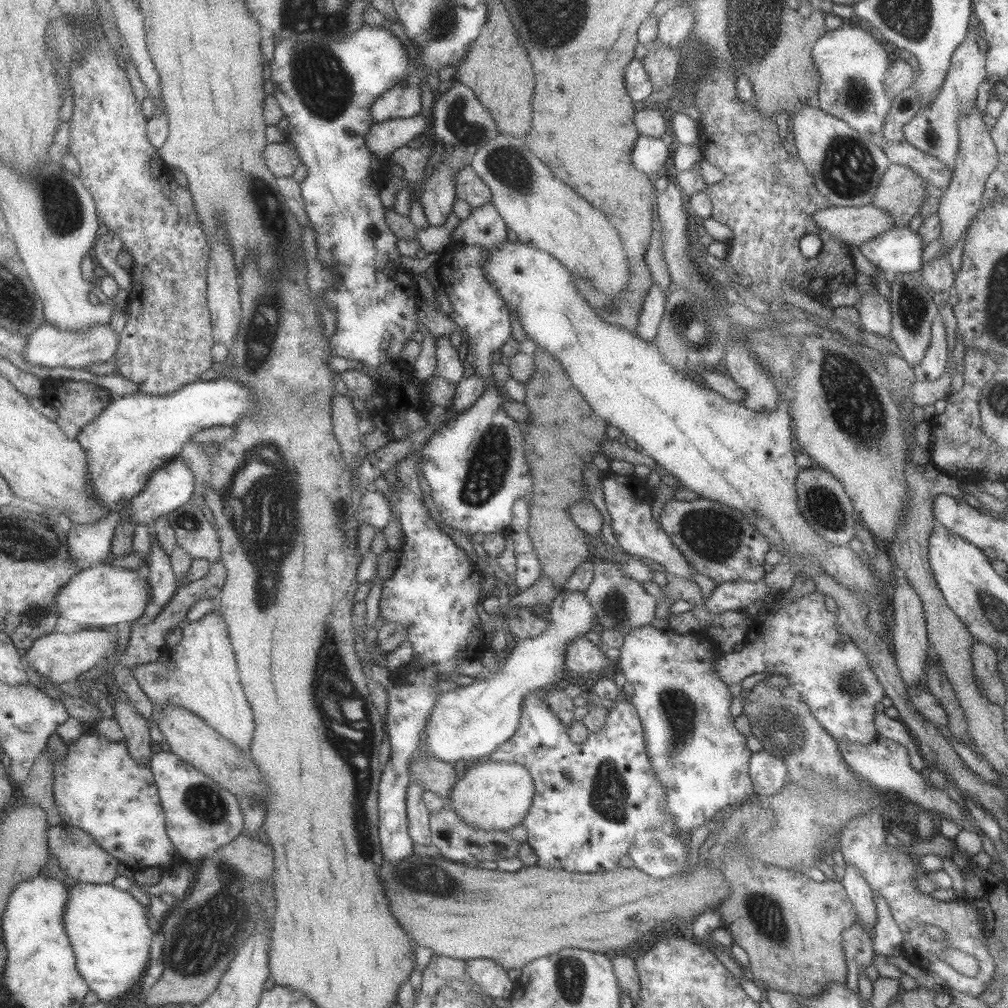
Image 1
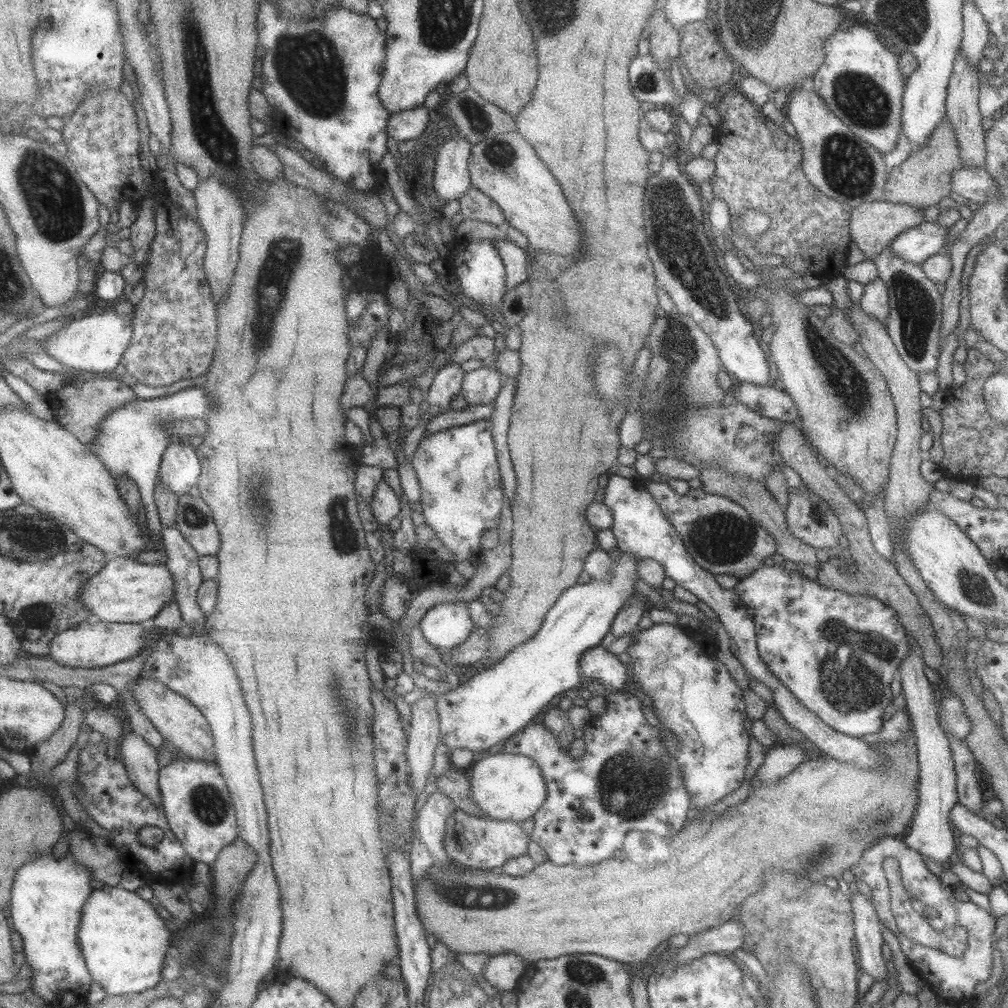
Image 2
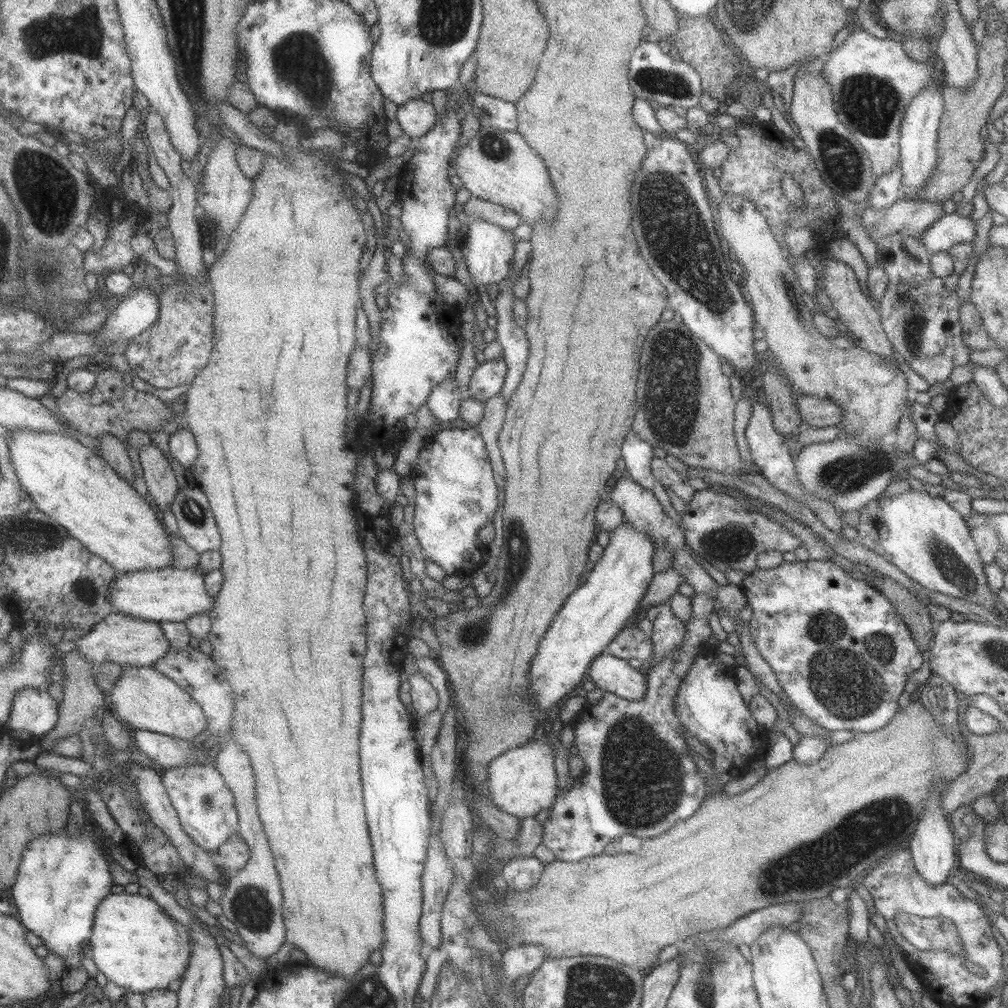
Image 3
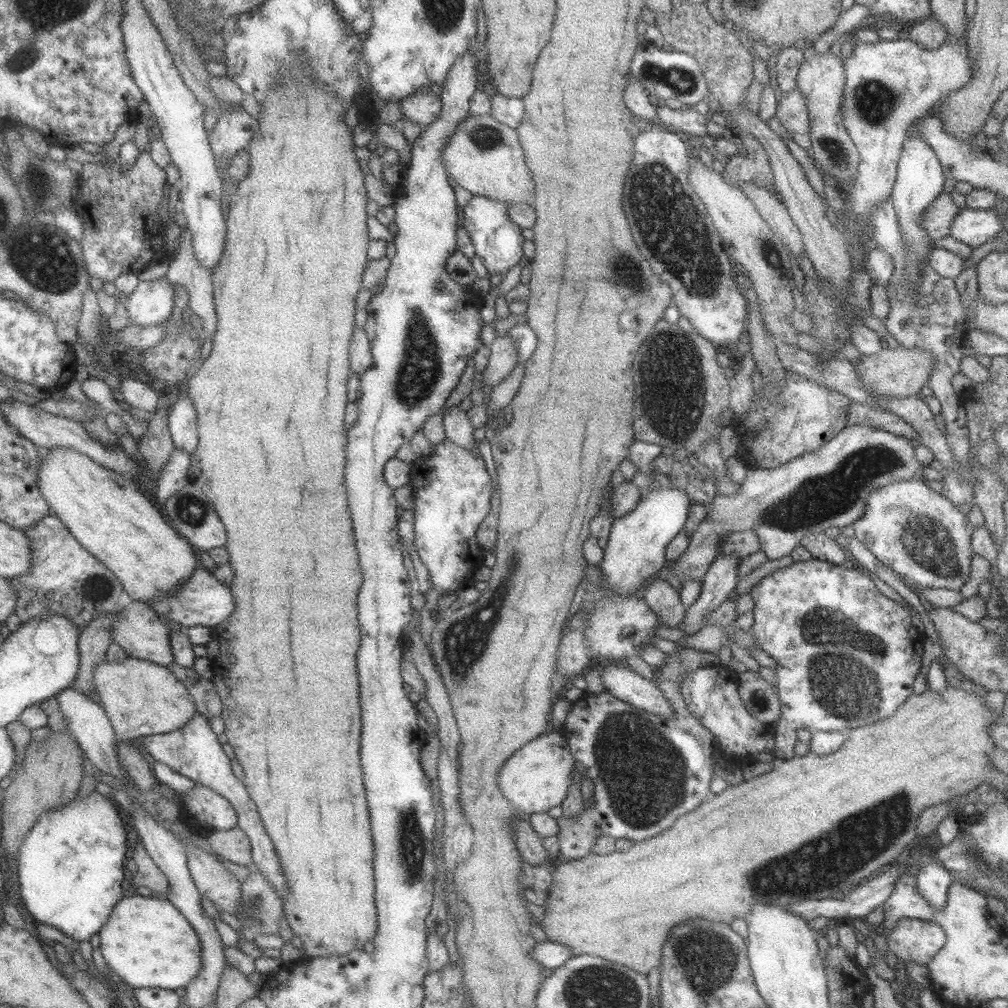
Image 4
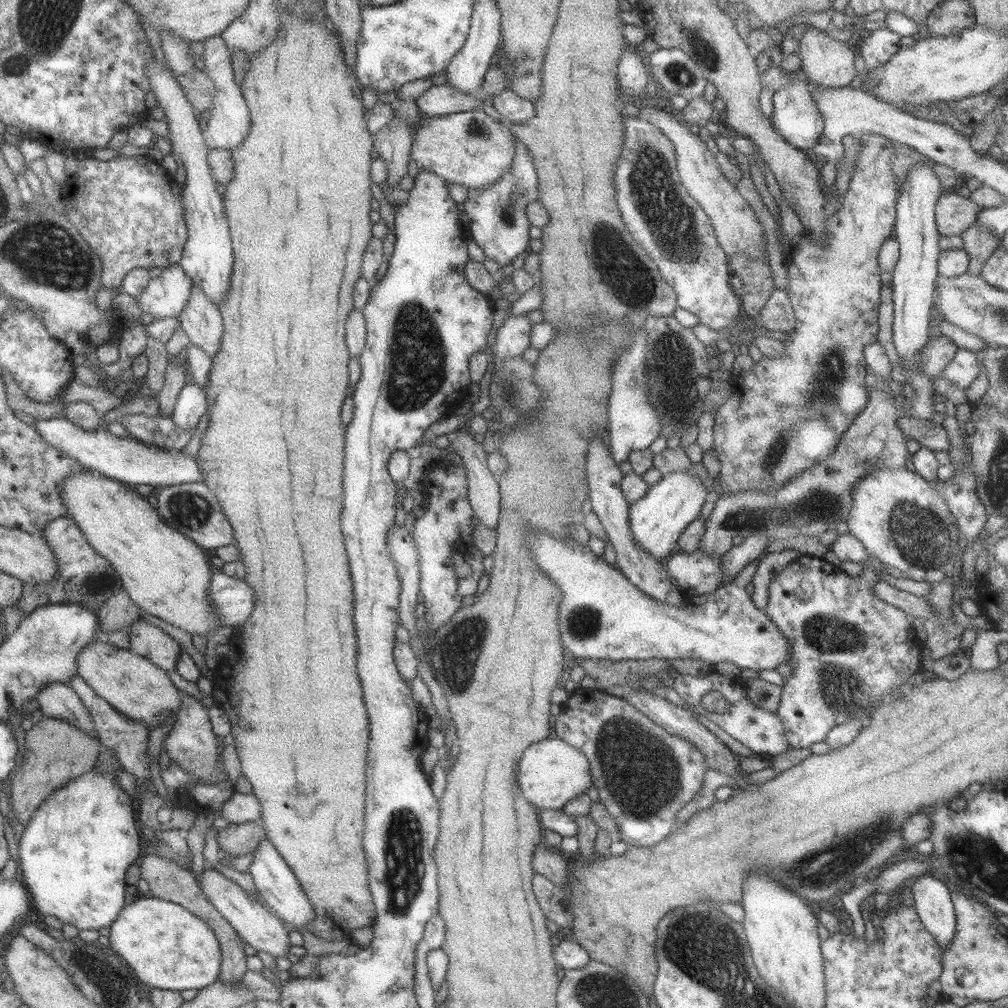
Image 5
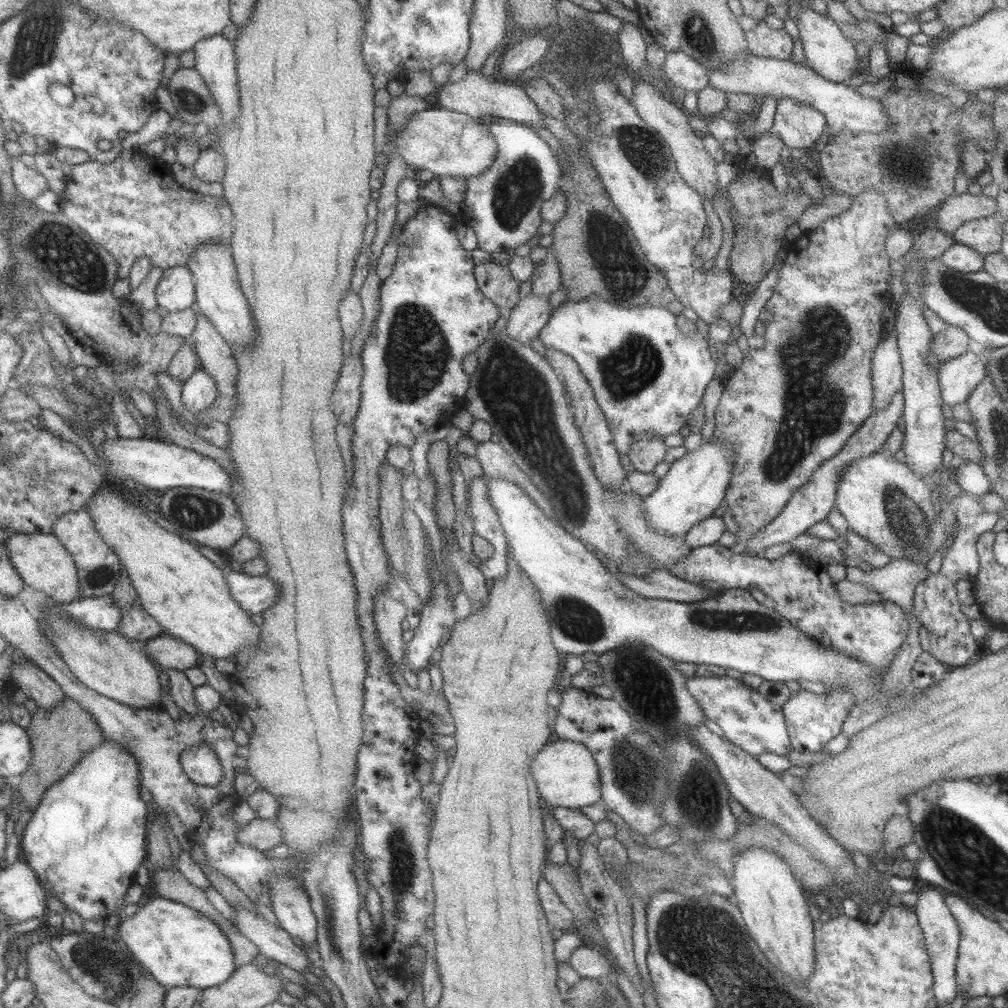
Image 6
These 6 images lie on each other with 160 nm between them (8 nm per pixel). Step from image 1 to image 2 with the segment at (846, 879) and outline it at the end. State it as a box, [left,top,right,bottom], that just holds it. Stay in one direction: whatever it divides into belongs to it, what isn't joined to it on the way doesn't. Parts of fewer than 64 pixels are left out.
[850,887,885,983]

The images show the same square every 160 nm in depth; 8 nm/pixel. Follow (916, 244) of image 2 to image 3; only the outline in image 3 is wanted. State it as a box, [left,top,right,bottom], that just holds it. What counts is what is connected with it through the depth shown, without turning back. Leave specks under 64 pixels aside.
[917,213,975,254]

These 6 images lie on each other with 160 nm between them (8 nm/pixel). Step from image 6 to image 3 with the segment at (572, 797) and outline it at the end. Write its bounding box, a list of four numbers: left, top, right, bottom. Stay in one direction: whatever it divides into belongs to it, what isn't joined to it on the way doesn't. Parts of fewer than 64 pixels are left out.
[485,719,562,819]

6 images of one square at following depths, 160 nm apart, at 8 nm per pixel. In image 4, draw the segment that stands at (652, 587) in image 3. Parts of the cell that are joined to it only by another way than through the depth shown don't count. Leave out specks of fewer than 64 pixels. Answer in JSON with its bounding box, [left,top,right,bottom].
[662,426,925,583]

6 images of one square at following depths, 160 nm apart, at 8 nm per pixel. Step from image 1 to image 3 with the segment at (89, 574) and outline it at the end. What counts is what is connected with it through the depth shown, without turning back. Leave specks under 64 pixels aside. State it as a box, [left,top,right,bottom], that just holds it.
[109,567,215,624]

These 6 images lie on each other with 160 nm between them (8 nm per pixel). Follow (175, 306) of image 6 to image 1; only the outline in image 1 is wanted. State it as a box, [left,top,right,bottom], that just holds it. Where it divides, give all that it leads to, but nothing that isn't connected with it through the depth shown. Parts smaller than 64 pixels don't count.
[23,324,118,368]

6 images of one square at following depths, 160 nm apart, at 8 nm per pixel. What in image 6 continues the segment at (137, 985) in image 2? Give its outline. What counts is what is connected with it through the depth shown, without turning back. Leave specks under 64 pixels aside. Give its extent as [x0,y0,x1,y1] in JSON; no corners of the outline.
[116,898,237,990]

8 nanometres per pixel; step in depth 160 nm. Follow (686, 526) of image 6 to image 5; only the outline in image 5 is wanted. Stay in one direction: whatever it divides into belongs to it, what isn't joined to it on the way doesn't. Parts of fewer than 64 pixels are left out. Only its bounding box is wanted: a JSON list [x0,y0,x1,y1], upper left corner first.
[628,472,707,562]

